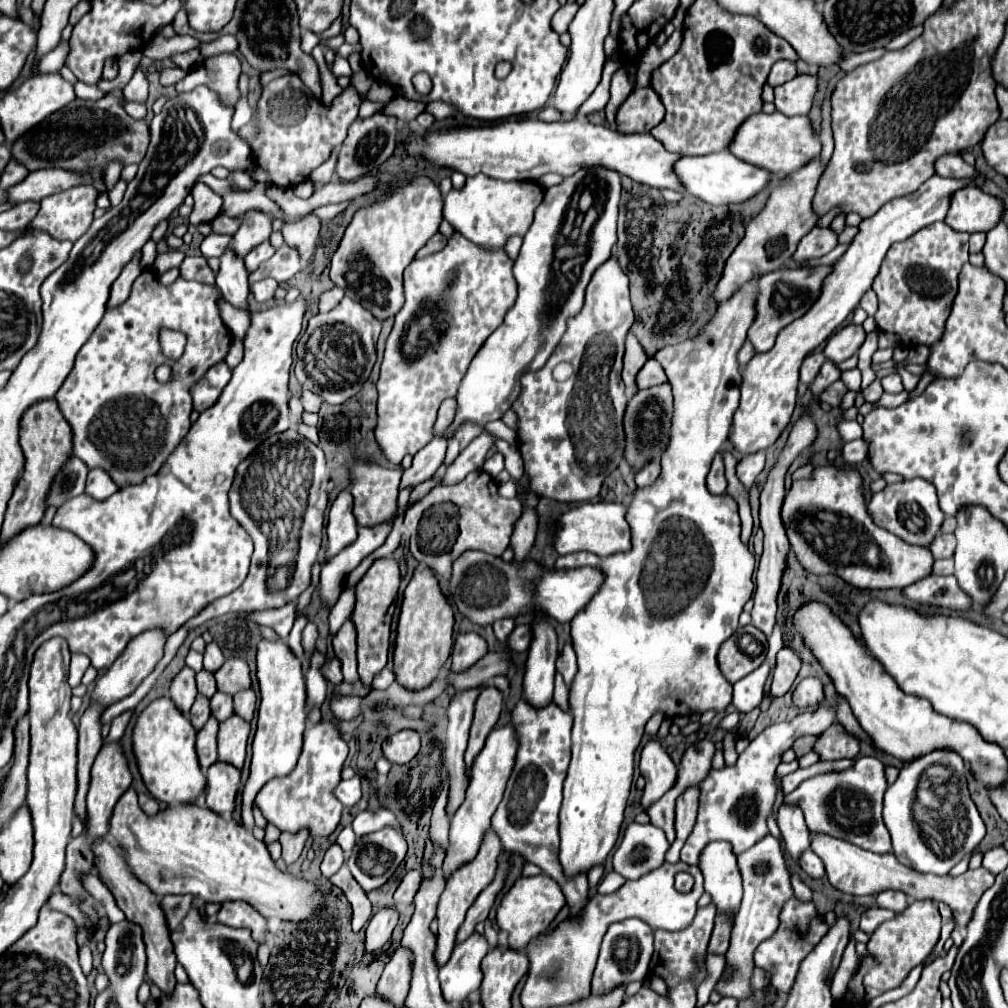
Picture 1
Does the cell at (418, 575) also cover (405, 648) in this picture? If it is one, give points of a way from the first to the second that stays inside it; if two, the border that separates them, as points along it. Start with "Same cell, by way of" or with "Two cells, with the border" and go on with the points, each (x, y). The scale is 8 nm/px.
Same cell, by way of (413, 627)

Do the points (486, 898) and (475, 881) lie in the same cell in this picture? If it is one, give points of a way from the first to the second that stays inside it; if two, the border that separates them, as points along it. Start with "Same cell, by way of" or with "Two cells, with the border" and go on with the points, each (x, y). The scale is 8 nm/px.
Two cells, with the border (460, 928), (473, 902), (476, 902), (479, 894), (495, 879), (499, 867), (498, 859), (503, 853)

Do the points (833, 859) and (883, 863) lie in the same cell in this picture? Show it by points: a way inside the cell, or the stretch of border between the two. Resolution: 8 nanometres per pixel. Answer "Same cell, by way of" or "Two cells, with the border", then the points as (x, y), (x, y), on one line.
Same cell, by way of (858, 862)

